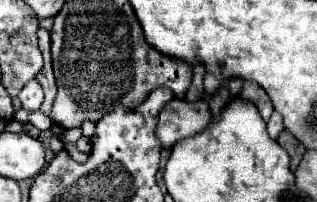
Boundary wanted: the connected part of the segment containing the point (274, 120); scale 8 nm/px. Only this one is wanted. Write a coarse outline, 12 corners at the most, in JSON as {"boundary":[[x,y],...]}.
{"boundary":[[273,112],[267,130],[273,140],[285,130],[279,112]]}

